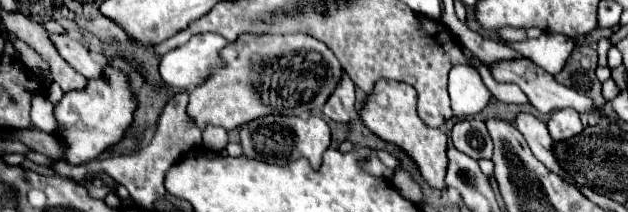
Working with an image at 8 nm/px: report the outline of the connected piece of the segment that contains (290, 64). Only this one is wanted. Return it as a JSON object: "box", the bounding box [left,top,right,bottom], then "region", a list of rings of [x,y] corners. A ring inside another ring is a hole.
{"box":[188,33,342,131],"region":[[[302,33],[242,35],[236,43],[222,49],[222,59],[226,61],[226,67],[210,75],[204,85],[190,91],[188,115],[200,129],[206,125],[218,125],[232,131],[234,127],[272,113],[306,115],[320,109],[342,79],[342,67],[336,55],[322,41]],[[290,41],[300,41],[300,49],[288,49]]]}

